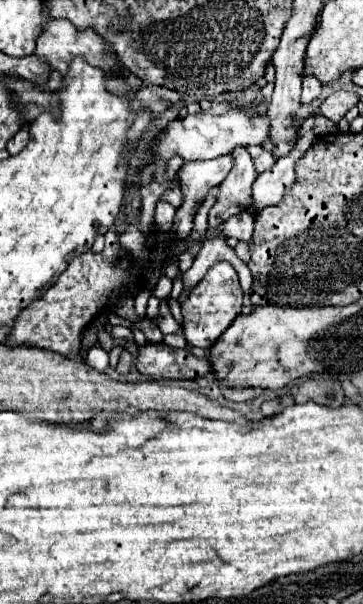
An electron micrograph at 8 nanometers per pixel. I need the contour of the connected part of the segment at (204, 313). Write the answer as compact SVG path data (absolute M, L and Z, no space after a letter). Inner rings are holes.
M217 263L213 265L205 279L189 293L189 297L183 303L183 331L187 337L187 343L193 347L209 349L217 337L231 325L231 321L241 313L243 307L243 289L239 285L237 273L229 263Z

